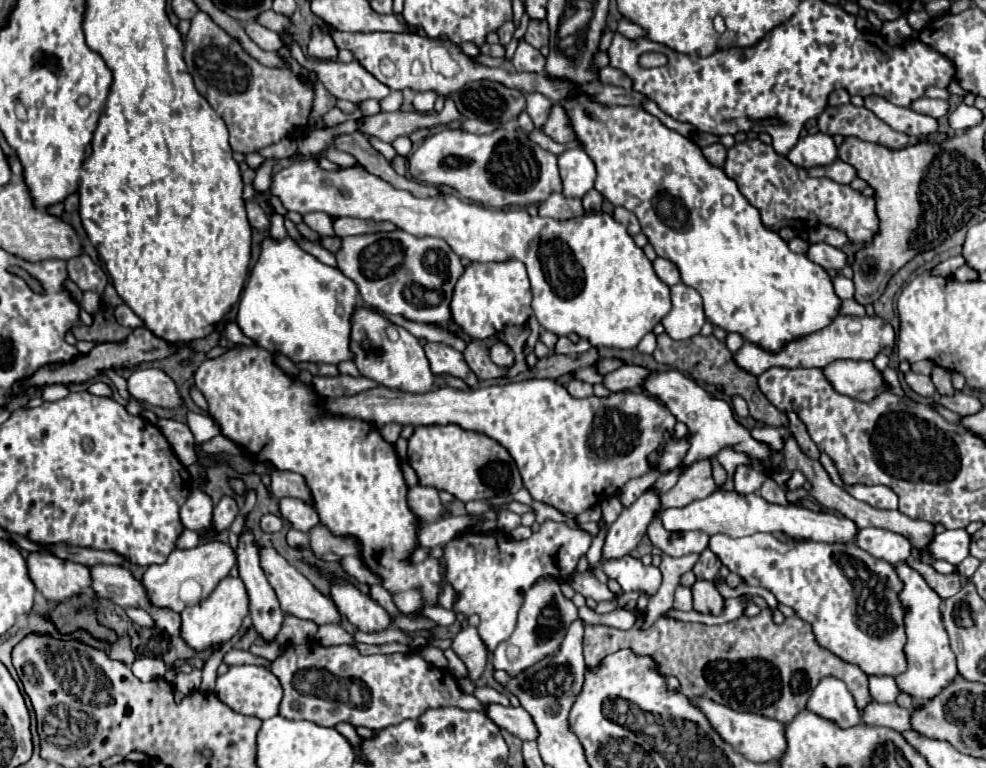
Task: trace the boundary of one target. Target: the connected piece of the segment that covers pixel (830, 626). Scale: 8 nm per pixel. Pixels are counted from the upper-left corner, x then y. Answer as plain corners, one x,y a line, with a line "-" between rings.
761,532
743,538
713,534
709,550
747,584
771,590
779,604
793,608
813,626
817,642
845,662
857,664
865,674
897,676
905,670
903,610
897,600
901,580
889,562
873,558
857,544
781,542

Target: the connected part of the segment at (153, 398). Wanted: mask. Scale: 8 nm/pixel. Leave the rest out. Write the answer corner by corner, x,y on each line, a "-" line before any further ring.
145,368
145,370
135,370
129,380
129,394
141,402
147,402
151,406
159,408
179,408
185,404
177,384
173,378
169,378
163,370
159,368

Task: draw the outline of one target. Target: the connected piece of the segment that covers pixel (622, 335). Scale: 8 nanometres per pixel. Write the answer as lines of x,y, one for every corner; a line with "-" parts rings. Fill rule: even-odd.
315,160
293,162
293,166
275,174
271,192
277,194
287,210
299,214
327,212
331,216
353,216
365,220
389,220
397,228
415,236
443,238
459,256
471,262
501,262
517,258
525,264
533,290
533,312
537,322
557,336
571,332
587,338
593,346
605,348
635,348
639,340
661,322
671,310
669,286
663,284
645,252
635,244
633,236
611,214
585,214
571,220
551,220
529,216
527,210
493,210
473,202
463,202
451,194
437,194
433,198
417,198
407,190
395,190
389,182
371,174
359,163
339,170
321,170

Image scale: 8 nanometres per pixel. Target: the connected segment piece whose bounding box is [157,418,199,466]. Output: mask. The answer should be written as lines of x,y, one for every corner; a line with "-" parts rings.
157,418
157,428
165,434
167,442
171,444
173,452
177,454
177,458
183,464
199,466
199,458
197,458
197,452
195,452
195,438
193,438
187,424
177,422
177,420

